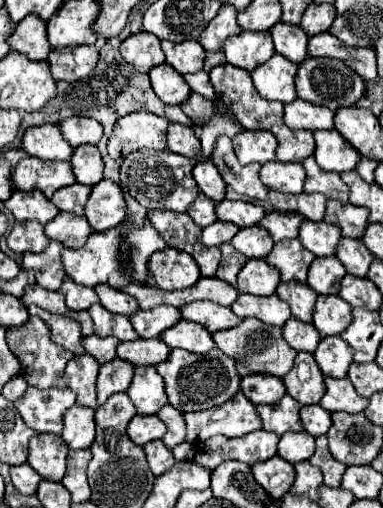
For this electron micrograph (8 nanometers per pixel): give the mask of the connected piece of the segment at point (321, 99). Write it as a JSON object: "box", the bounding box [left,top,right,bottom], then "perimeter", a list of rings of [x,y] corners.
{"box":[295,57,367,111],"perimeter":[[[307,57],[295,75],[295,87],[297,87],[297,97],[315,105],[329,107],[331,111],[337,111],[339,107],[351,107],[355,105],[367,91],[367,83],[353,71],[349,69],[343,61],[339,59],[323,59],[323,57]]]}

